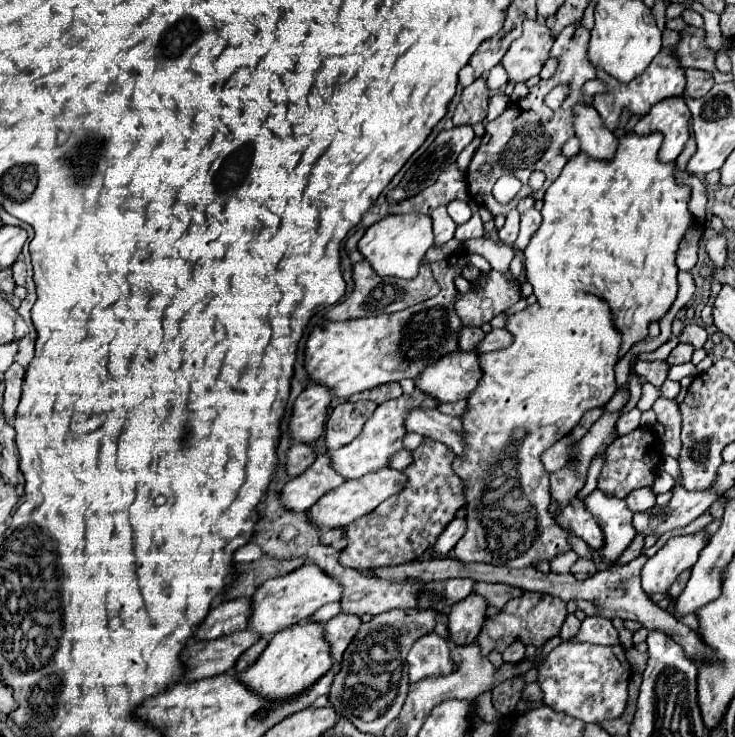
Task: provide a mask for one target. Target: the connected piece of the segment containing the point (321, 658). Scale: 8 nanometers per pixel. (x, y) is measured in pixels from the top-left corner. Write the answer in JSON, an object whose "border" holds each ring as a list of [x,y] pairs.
{"border":[[[303,621],[299,625],[291,625],[279,633],[275,633],[267,645],[267,649],[259,655],[259,661],[251,665],[245,673],[235,673],[243,683],[247,683],[253,691],[267,699],[283,699],[293,697],[313,685],[321,675],[331,669],[331,647],[323,637],[323,623]]]}

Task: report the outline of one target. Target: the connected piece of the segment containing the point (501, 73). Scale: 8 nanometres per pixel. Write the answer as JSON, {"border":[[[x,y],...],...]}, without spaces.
{"border":[[[499,63],[499,65],[495,65],[495,67],[489,71],[489,75],[487,75],[487,85],[489,85],[491,91],[497,91],[497,89],[501,89],[505,83],[507,83],[507,71],[505,71],[503,65]]]}

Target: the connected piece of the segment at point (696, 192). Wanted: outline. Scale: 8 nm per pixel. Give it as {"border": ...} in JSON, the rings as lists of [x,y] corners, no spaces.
{"border":[[[677,171],[677,181],[691,187],[689,211],[695,215],[697,223],[703,225],[705,223],[705,213],[707,213],[707,187],[705,187],[705,183],[699,177],[689,175],[685,171]]]}

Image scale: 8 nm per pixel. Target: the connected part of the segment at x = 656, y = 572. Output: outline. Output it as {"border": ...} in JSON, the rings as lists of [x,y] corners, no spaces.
{"border":[[[699,531],[695,535],[681,535],[669,539],[641,571],[643,591],[653,597],[655,593],[667,593],[675,583],[677,575],[685,569],[691,569],[699,557],[699,551],[707,543],[705,533]]]}

